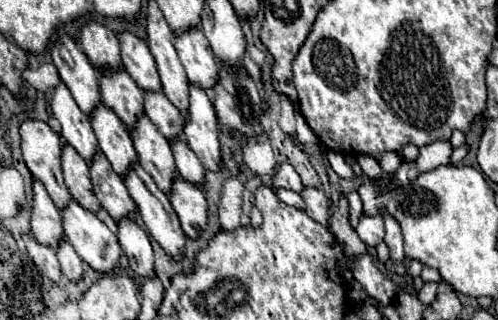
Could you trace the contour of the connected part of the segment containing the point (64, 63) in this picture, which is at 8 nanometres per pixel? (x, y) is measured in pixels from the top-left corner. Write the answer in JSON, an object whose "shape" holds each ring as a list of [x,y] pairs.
{"shape":[[[62,29],[58,31],[58,39],[52,47],[52,61],[58,69],[60,79],[66,83],[84,113],[90,113],[96,105],[100,105],[98,69],[76,45],[76,41]]]}

